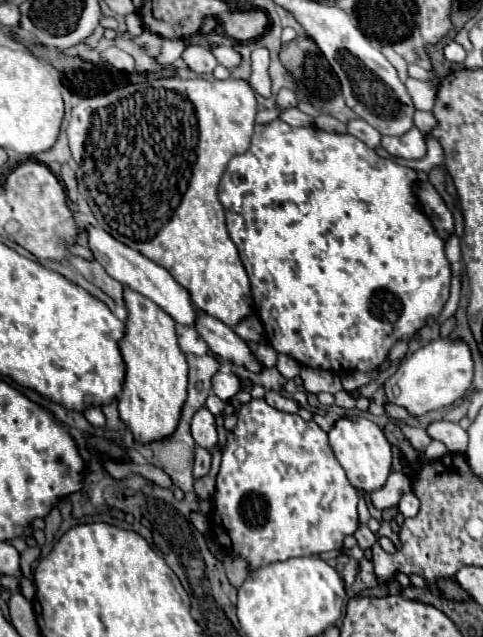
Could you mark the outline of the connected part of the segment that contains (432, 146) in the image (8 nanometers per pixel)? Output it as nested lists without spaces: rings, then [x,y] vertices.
[[[427,139],[427,155],[423,157],[423,159],[419,159],[419,161],[409,161],[407,165],[411,167],[411,169],[415,169],[415,171],[425,171],[425,173],[429,173],[433,167],[437,167],[437,165],[441,165],[443,163],[443,149],[441,149],[441,145],[437,143],[437,139]]]

